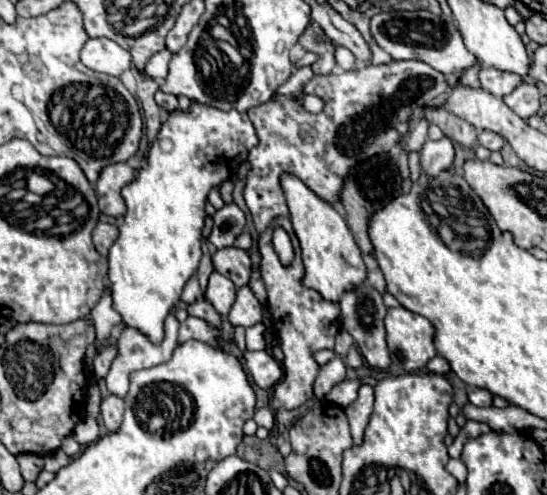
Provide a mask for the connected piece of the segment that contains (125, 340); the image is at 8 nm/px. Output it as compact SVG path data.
M170 314L166 318L166 334L164 334L164 340L160 344L152 344L150 338L146 334L142 334L140 330L124 326L122 332L120 332L120 336L118 336L118 340L116 340L118 354L116 354L114 362L112 362L112 368L110 368L108 376L106 376L108 392L124 398L126 392L128 392L128 376L130 376L130 372L140 370L140 368L152 368L152 366L158 366L162 362L168 362L172 358L172 352L174 352L176 344L178 344L178 326L180 326L180 322L176 320L174 314Z

